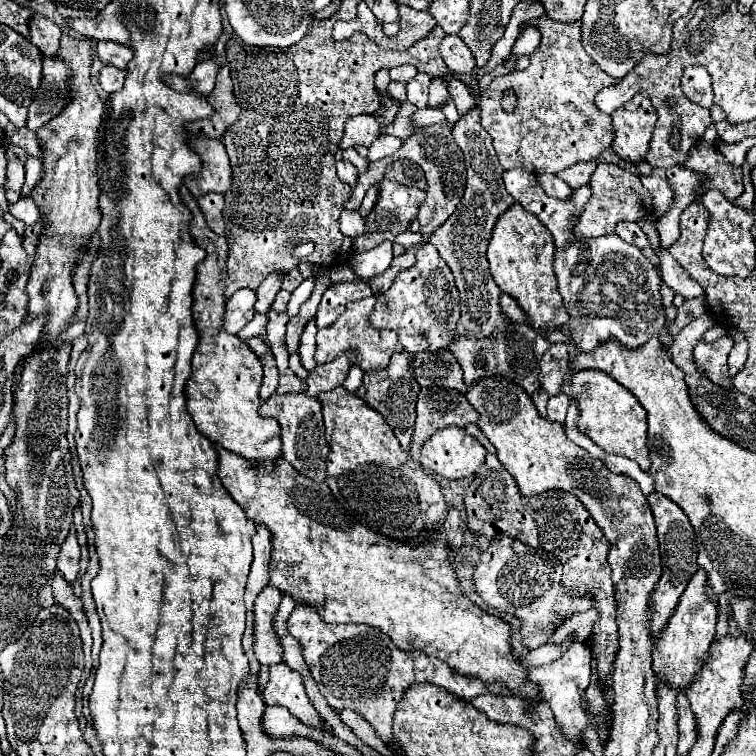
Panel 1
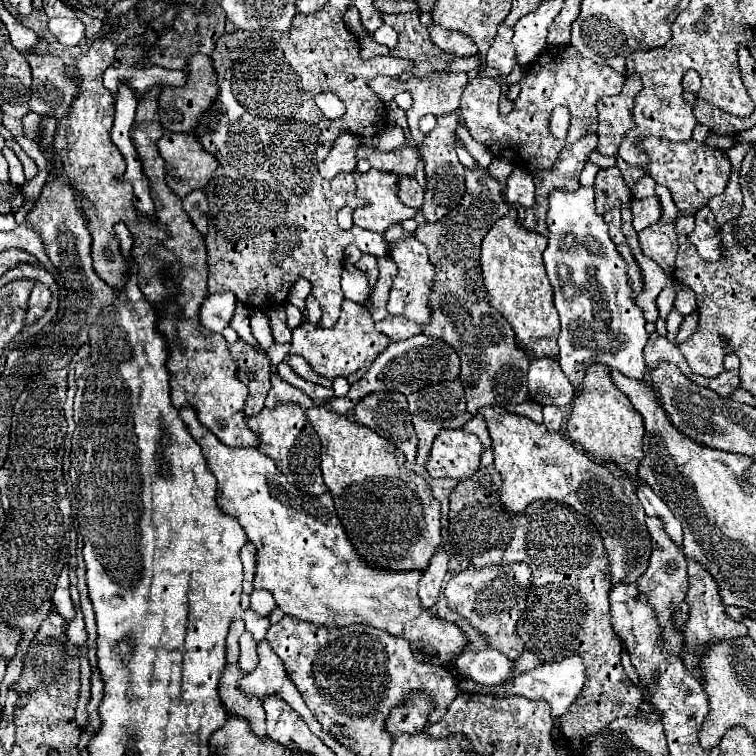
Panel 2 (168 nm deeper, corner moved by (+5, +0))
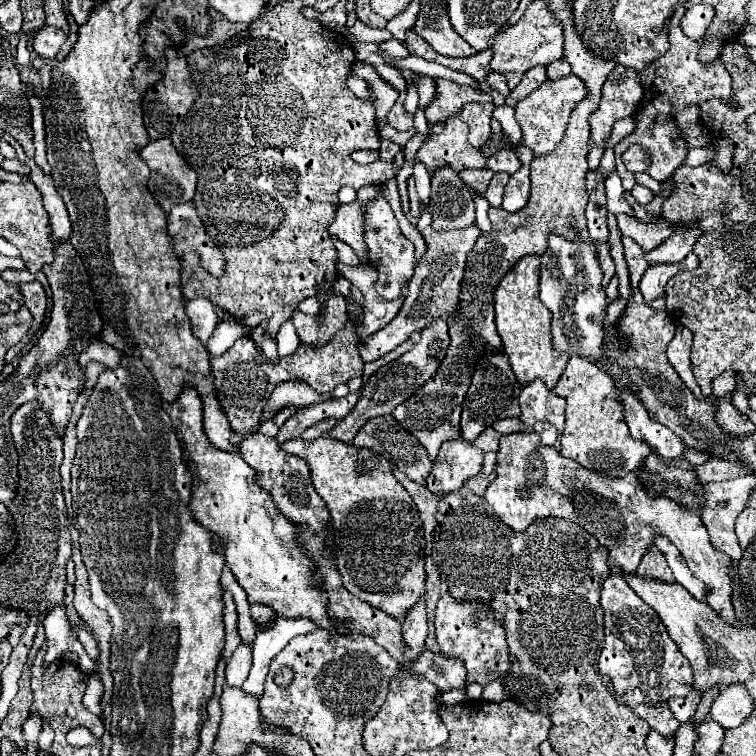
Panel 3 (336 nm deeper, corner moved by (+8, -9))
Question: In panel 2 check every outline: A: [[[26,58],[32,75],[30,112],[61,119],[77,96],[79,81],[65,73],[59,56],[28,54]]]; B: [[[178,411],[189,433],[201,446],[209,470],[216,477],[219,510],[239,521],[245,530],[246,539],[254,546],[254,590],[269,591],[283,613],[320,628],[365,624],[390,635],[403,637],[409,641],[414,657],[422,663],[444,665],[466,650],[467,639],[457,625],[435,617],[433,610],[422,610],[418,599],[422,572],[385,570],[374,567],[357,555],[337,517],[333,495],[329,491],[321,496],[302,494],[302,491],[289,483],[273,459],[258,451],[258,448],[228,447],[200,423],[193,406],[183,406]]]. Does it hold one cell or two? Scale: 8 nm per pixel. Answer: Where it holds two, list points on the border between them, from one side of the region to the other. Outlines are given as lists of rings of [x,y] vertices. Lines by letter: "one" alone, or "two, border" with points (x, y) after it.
A: one
B: one

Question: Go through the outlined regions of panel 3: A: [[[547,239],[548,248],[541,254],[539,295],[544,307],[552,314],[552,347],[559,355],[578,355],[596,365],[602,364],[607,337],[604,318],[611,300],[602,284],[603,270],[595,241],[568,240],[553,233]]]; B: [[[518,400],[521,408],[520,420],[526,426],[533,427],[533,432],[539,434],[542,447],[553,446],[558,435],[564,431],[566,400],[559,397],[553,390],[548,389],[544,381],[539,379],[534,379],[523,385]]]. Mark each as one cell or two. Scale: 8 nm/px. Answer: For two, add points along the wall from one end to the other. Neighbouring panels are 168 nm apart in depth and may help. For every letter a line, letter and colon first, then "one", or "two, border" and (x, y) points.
A: one
B: two, border (532, 426), (538, 421), (546, 421), (559, 433)

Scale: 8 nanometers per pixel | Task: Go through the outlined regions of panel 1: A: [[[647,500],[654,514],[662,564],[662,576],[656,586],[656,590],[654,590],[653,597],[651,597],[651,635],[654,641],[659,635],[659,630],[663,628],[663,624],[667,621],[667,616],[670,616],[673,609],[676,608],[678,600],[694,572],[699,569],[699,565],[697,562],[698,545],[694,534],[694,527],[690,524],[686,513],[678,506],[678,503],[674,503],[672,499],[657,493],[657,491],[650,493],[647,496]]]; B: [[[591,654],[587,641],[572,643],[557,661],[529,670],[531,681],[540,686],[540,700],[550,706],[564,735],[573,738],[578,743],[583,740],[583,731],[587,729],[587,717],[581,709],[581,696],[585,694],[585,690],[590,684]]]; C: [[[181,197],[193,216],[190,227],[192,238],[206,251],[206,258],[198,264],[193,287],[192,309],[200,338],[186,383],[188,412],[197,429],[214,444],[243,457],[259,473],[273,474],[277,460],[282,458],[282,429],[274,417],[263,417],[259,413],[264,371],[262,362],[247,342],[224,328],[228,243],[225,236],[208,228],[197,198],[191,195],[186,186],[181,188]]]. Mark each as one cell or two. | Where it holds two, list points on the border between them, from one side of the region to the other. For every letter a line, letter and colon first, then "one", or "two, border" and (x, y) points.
A: one
B: one
C: one

